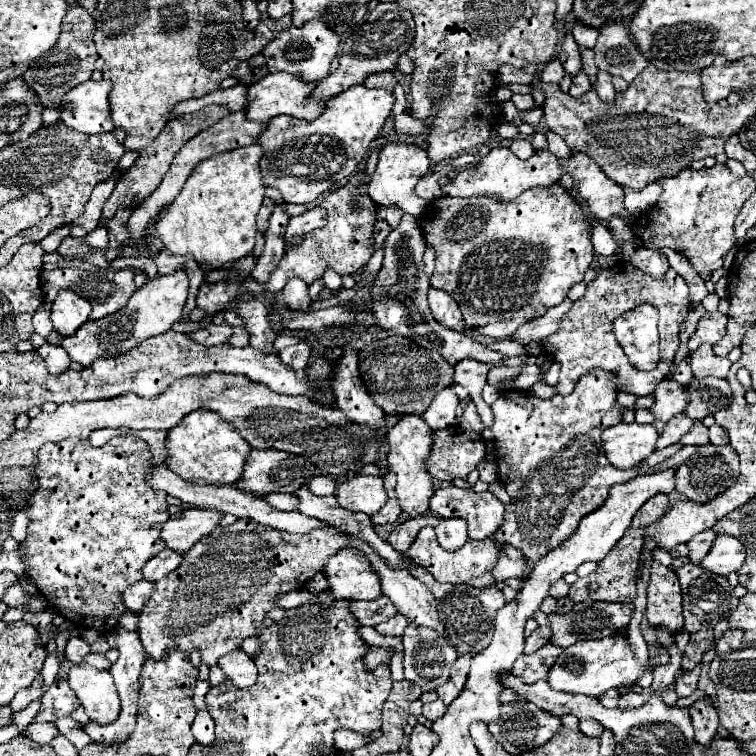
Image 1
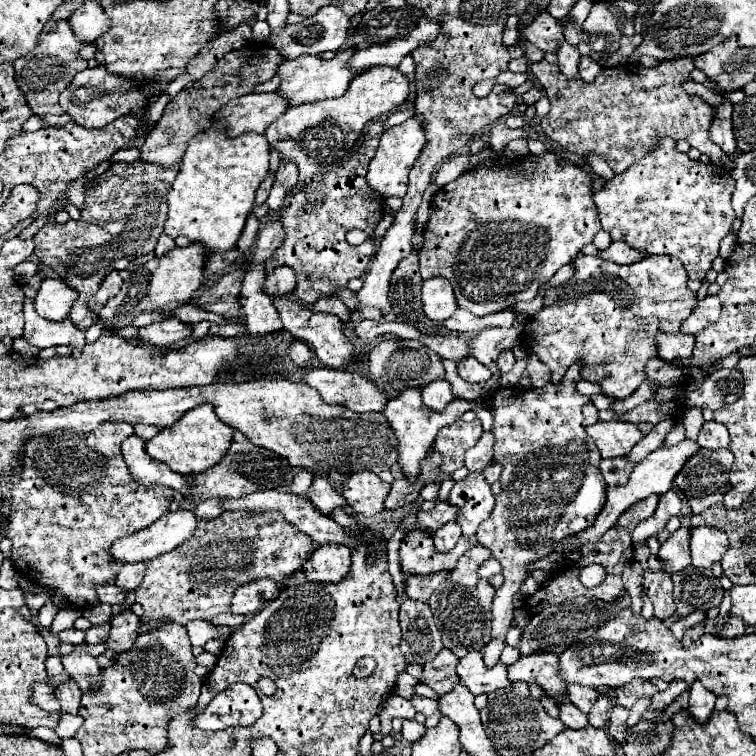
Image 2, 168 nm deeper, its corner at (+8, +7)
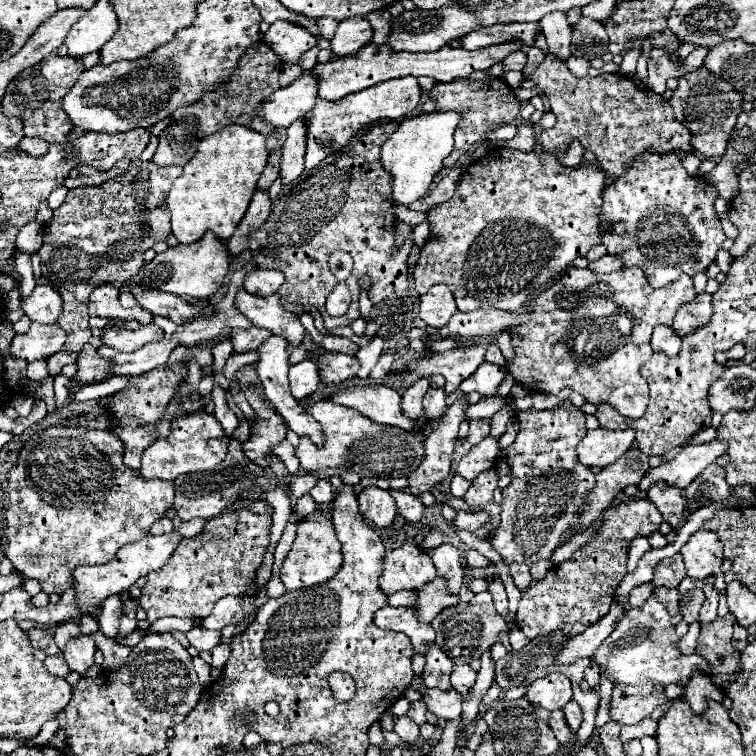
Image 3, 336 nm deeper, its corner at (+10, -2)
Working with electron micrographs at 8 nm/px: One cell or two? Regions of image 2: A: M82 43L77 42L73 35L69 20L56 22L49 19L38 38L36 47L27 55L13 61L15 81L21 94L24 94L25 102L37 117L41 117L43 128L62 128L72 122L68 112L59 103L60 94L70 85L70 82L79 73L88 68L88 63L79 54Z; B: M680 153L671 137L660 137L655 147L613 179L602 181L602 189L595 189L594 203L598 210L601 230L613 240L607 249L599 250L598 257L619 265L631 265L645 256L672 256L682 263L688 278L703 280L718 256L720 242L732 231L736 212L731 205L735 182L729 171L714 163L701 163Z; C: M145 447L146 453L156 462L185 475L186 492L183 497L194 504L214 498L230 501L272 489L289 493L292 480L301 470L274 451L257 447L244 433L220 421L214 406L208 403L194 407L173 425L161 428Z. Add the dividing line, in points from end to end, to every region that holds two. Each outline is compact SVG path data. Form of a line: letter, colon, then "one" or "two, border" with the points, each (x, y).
A: one
B: two, border (613, 241), (625, 241), (645, 255)
C: two, border (235, 430), (223, 456), (217, 462), (203, 471), (196, 471), (185, 475)

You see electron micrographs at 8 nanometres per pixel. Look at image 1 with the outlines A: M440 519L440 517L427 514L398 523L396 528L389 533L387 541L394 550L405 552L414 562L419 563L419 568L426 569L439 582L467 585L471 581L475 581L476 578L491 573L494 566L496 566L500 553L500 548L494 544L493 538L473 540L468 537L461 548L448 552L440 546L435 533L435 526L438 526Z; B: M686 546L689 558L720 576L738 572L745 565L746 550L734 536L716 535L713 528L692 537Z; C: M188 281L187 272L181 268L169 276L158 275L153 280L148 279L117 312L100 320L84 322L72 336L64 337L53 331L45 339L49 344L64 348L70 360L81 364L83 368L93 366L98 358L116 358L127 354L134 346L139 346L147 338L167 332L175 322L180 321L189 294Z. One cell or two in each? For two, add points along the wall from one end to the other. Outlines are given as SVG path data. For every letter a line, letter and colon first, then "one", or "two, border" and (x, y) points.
A: two, border (434, 527), (425, 525), (417, 533), (405, 552)
B: two, border (717, 535), (709, 549), (699, 562)
C: one

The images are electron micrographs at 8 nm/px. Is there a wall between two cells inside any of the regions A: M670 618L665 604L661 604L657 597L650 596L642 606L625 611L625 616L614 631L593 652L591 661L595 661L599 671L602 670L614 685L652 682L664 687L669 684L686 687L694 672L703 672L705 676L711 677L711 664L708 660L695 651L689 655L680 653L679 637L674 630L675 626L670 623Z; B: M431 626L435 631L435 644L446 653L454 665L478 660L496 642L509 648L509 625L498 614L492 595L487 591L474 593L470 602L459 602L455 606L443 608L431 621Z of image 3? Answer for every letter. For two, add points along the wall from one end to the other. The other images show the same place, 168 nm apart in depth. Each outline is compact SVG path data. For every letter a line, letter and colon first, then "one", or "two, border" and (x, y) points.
A: one
B: one

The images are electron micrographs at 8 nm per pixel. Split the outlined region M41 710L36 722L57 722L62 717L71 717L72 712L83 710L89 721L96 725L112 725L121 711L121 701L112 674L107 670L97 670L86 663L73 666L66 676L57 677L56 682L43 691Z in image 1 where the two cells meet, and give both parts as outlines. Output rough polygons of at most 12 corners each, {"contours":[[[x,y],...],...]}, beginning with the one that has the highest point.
{"contours":[[[86,663],[68,684],[89,721],[112,725],[121,701],[112,674]],[[67,677],[43,691],[36,722],[57,722],[80,710]]]}

